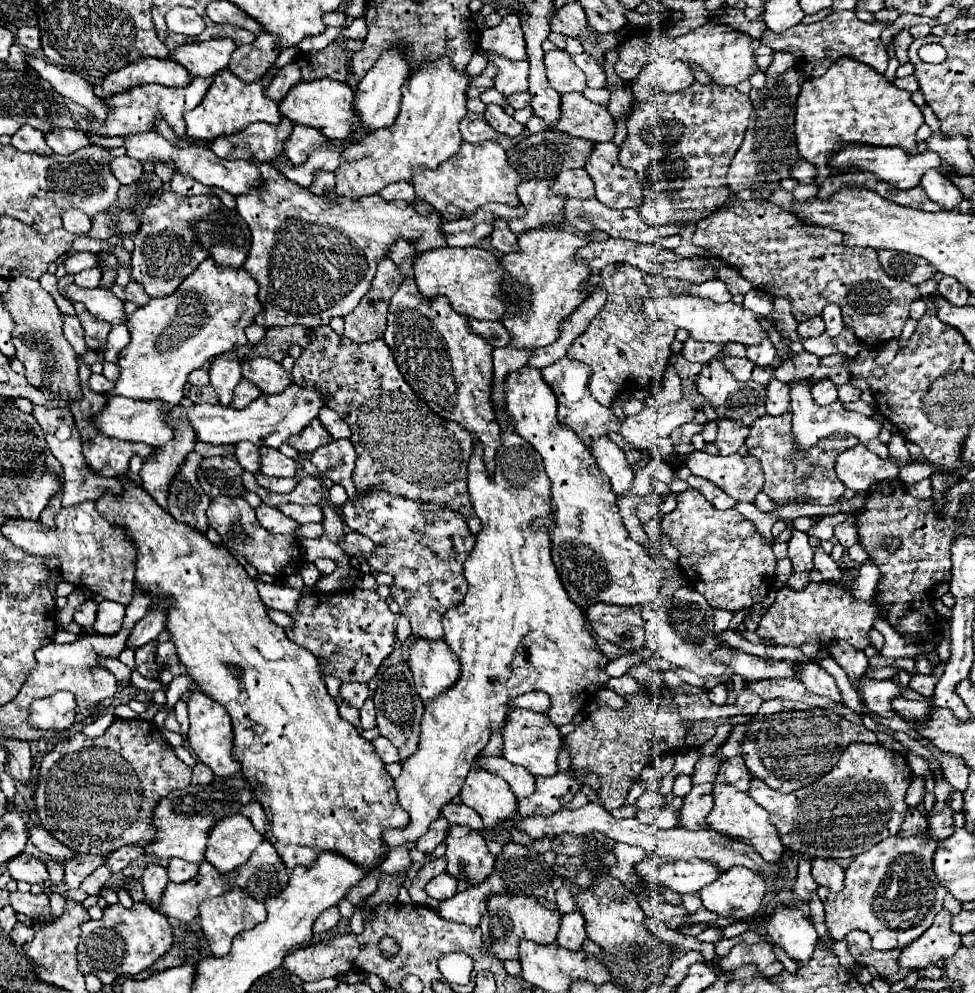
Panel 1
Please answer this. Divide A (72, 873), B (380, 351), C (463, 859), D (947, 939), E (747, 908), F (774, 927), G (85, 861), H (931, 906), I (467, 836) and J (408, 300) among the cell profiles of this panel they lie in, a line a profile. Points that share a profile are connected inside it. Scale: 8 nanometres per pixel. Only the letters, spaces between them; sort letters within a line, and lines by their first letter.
A G
B
C I
D
E
F
H
J

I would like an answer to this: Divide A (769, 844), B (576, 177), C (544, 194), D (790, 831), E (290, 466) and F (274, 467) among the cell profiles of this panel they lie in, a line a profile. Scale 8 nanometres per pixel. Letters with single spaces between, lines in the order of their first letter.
A
B
C
D
E F

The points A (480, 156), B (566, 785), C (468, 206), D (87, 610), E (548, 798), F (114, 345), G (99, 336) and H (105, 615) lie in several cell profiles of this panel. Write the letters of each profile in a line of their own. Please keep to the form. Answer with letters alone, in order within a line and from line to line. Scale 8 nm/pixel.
A C
B E
D
F
G
H

